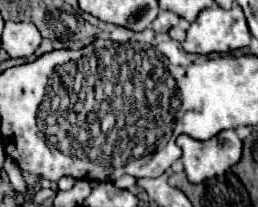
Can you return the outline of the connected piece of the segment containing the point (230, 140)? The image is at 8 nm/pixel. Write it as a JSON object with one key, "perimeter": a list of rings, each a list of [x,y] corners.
{"perimeter":[[[224,130],[206,142],[182,134],[176,138],[176,144],[182,148],[184,170],[192,184],[222,176],[242,156],[242,140],[236,130]]]}

